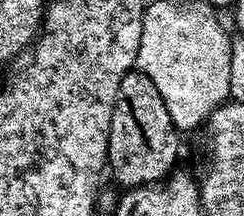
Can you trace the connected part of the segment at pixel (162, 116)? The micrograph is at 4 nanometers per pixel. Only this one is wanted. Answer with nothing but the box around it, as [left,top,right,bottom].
[108,68,182,188]

